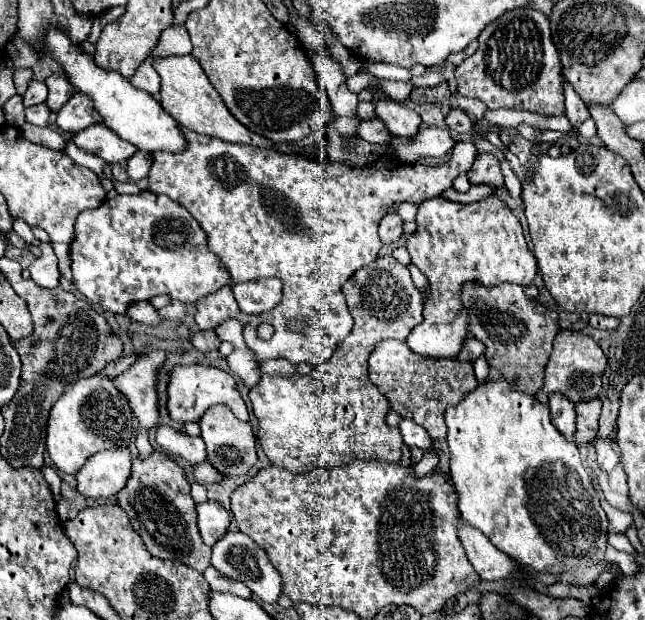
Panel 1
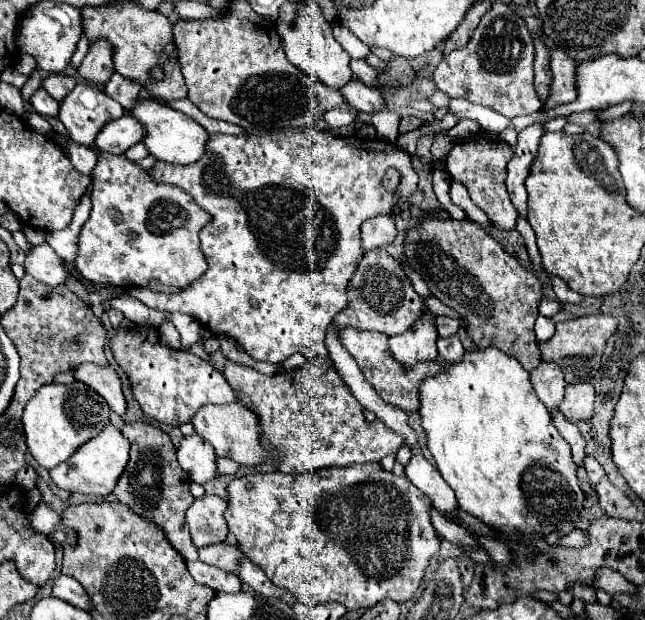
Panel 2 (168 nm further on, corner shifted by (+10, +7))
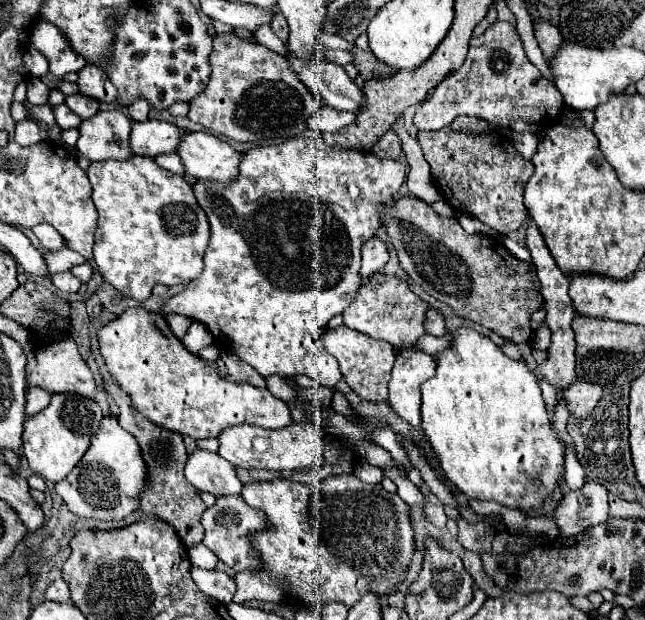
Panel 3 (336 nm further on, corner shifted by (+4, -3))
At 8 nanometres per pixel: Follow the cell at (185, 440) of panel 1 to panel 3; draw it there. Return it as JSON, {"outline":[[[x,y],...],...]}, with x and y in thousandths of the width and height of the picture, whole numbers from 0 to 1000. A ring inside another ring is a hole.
{"outline":[[[299,727],[290,737],[287,769],[305,792],[340,798],[371,798],[377,779],[364,766],[364,753],[349,744],[340,731],[324,727]]]}

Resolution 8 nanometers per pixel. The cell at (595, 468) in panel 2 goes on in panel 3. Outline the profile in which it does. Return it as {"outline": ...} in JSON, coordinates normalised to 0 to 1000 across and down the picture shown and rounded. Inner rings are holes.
{"outline":[[[910,776],[901,789],[882,792],[864,815],[857,837],[873,866],[895,863],[910,850],[941,840],[941,789],[932,779]]]}

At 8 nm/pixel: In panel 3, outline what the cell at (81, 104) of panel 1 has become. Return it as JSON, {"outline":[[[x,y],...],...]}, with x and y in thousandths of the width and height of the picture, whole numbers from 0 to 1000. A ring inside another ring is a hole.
{"outline":[[[153,179],[122,202],[119,244],[141,260],[194,256],[200,244],[203,192],[191,179]]]}

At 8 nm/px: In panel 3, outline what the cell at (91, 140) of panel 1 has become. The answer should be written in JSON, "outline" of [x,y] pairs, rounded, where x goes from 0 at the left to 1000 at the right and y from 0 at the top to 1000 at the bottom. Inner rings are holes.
{"outline":[[[240,192],[206,198],[200,218],[203,247],[225,253],[265,247],[278,234],[278,218],[284,218],[284,208],[268,198],[240,195]]]}

